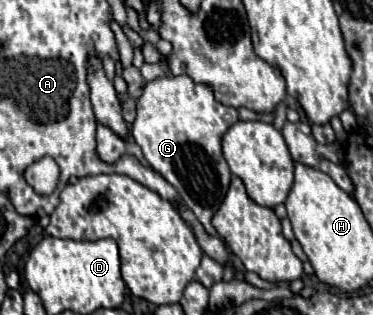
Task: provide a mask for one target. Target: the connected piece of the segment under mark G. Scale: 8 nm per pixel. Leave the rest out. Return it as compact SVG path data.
M162 76L152 82L146 82L142 96L136 106L136 120L132 124L132 138L142 148L146 162L160 172L182 196L182 202L194 212L198 222L206 228L210 236L218 236L214 226L210 224L212 216L220 208L228 184L230 184L230 168L222 156L220 140L224 132L238 120L238 110L232 106L224 106L214 98L214 92L208 84L196 84L190 76Z

